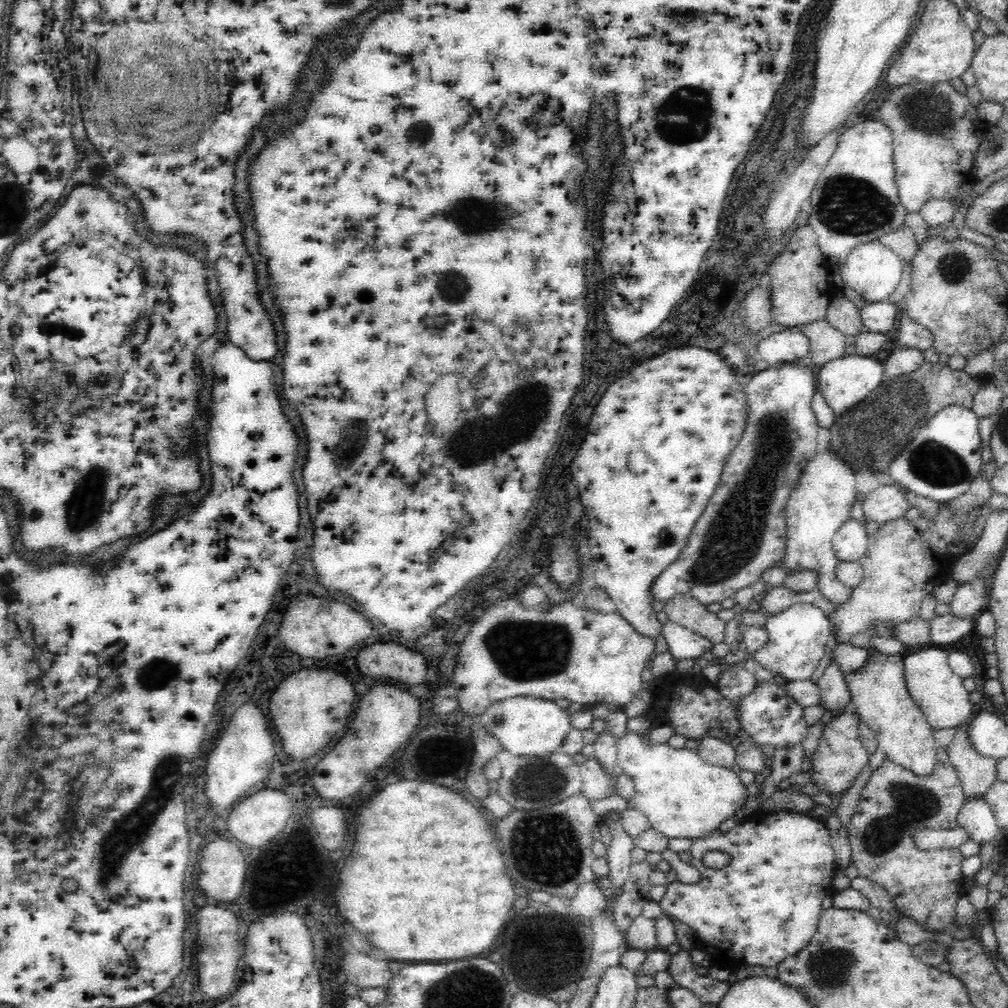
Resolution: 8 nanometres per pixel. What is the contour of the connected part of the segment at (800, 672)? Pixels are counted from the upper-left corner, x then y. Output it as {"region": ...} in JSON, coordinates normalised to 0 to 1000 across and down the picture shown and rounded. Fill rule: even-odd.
{"region":[[[799,597],[788,598],[772,609],[762,612],[759,622],[762,626],[760,641],[743,651],[760,665],[774,669],[779,675],[804,674],[819,645],[819,636],[824,630],[824,617],[821,610],[810,600]]]}

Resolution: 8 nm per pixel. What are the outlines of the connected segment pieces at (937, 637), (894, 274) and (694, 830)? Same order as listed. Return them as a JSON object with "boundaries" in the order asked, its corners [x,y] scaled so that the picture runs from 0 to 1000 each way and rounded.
{"boundaries":[[[[944,608],[928,611],[922,616],[923,635],[930,640],[942,639],[956,633],[966,624],[968,610],[946,612]]],[[[872,238],[848,244],[840,254],[839,260],[833,263],[838,284],[847,287],[863,301],[881,297],[895,276],[895,266],[896,262],[893,255]]],[[[644,723],[634,728],[622,725],[612,736],[611,757],[619,767],[627,771],[630,780],[628,790],[630,802],[635,803],[643,811],[645,819],[663,831],[696,831],[702,825],[711,823],[718,813],[722,813],[730,804],[738,800],[742,792],[741,780],[736,778],[734,771],[728,765],[698,756],[691,747],[691,743],[680,741],[670,743],[662,736],[647,739],[642,734],[643,726],[645,726]]]]}

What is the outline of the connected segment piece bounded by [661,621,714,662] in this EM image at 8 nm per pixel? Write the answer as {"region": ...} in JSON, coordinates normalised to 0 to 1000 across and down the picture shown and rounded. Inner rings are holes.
{"region":[[[662,616],[656,621],[656,627],[661,633],[663,647],[669,657],[694,652],[698,647],[706,645],[708,638],[688,626],[674,619]]]}

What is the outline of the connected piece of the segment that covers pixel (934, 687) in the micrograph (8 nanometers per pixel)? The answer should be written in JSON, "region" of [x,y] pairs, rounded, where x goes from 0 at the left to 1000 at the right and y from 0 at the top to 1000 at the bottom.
{"region":[[[918,643],[897,652],[897,677],[906,695],[917,707],[926,723],[949,722],[962,714],[966,699],[954,680],[955,673],[946,669],[939,656],[939,647],[933,643]]]}

